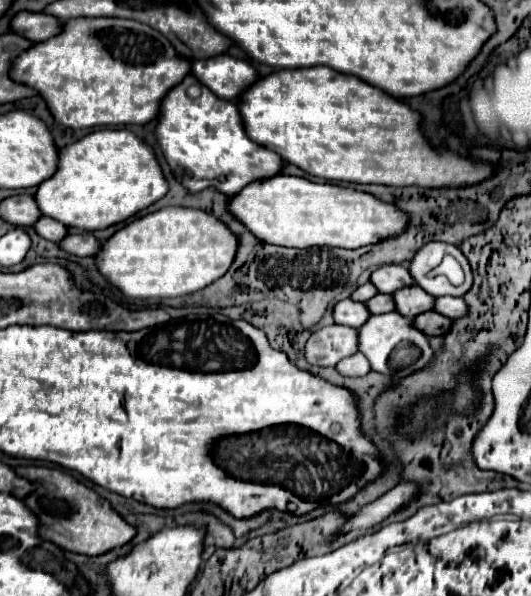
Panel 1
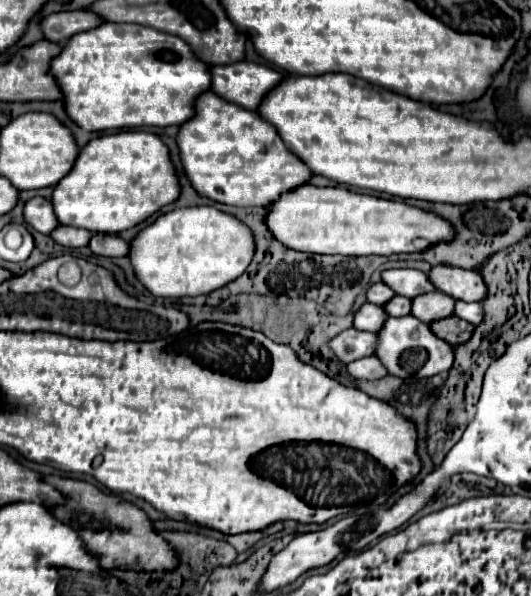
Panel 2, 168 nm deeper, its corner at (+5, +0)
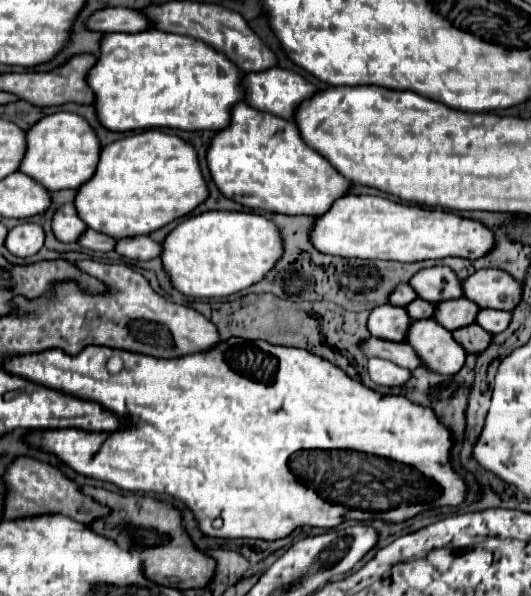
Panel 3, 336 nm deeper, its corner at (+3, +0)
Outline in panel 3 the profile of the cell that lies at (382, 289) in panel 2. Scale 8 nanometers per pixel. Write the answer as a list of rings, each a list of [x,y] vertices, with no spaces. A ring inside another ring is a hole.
[[[398,285],[390,295],[388,295],[388,303],[392,303],[392,305],[400,305],[400,307],[404,307],[404,305],[408,305],[410,301],[414,301],[416,299],[416,293],[414,293],[414,289],[410,287],[410,285]]]

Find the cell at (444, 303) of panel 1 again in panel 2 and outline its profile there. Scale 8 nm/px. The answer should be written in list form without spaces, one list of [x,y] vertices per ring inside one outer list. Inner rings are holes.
[[[458,301],[456,311],[454,311],[460,319],[478,325],[484,319],[484,307],[480,303],[466,303],[466,301]]]

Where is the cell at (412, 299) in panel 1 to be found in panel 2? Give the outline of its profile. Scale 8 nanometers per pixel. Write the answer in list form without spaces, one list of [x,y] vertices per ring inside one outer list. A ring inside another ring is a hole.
[[[434,291],[434,293],[426,293],[422,297],[412,299],[414,301],[414,309],[412,315],[418,317],[424,323],[434,323],[440,319],[446,319],[450,315],[454,315],[454,297],[446,297],[446,293],[442,291]]]

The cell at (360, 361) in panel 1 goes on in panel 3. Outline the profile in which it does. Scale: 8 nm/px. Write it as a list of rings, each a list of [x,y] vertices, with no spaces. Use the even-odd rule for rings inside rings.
[[[372,357],[368,361],[368,375],[374,383],[378,385],[388,385],[388,387],[398,387],[398,385],[404,385],[410,377],[410,371],[404,369],[404,367],[398,367],[394,365],[392,361],[386,361],[386,359],[378,359],[378,357]]]

